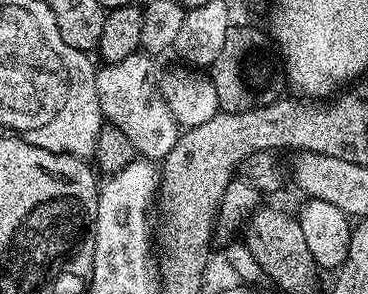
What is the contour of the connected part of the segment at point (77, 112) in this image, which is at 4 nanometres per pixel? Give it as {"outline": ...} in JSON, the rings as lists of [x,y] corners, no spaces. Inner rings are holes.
{"outline":[[[64,37],[58,39],[58,51],[66,57],[68,63],[68,73],[72,75],[72,89],[68,93],[68,105],[62,107],[62,111],[58,113],[58,119],[50,123],[48,135],[40,135],[40,133],[28,133],[24,137],[24,129],[18,129],[17,138],[28,141],[32,145],[36,145],[40,149],[48,149],[56,151],[60,155],[74,155],[78,159],[89,160],[96,149],[96,141],[98,134],[104,126],[102,110],[100,109],[100,97],[96,93],[96,63],[90,60],[91,56],[85,51],[77,51],[72,49],[72,45],[64,42]]]}

